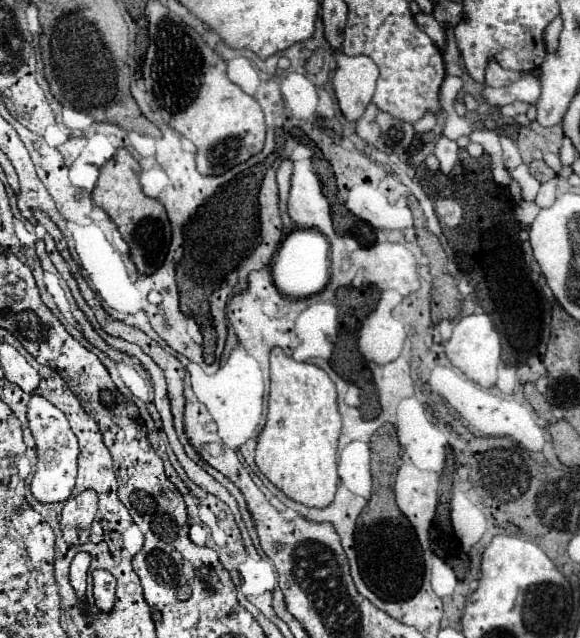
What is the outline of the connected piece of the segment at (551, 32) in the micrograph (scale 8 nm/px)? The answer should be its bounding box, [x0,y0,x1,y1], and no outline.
[545,17,563,53]

